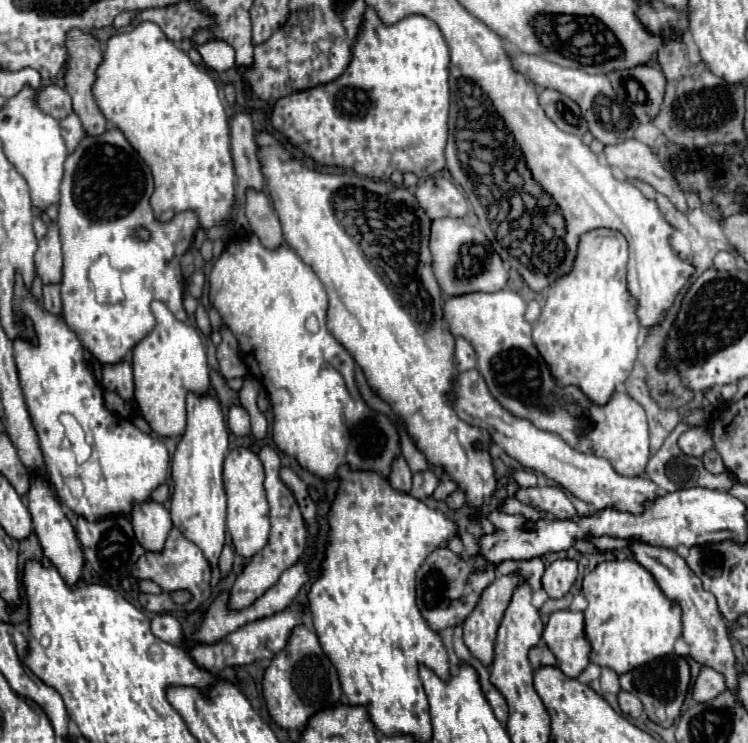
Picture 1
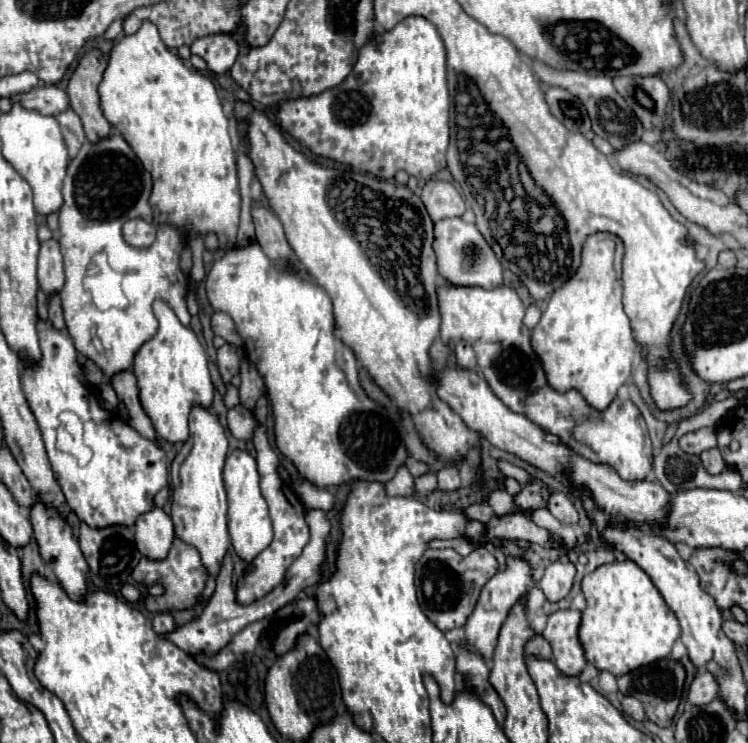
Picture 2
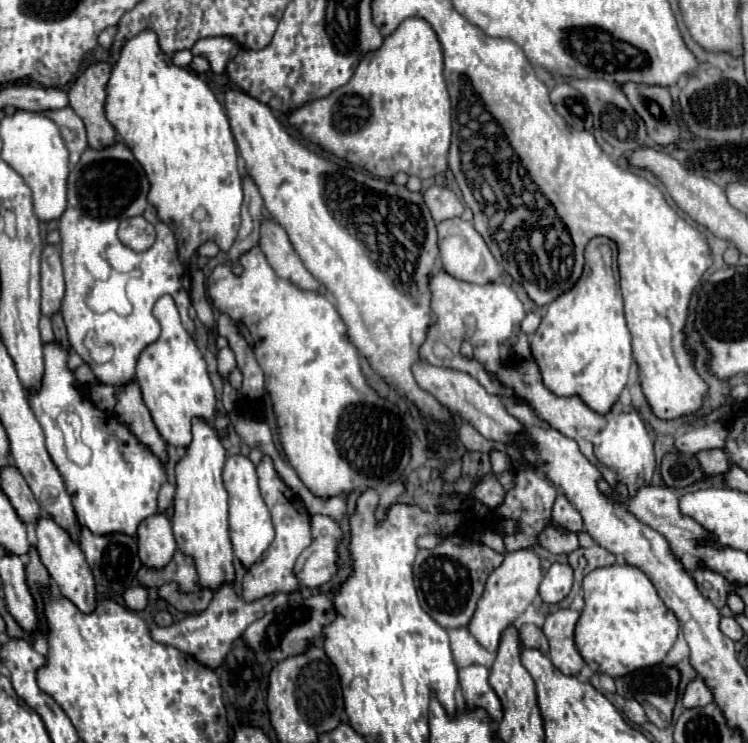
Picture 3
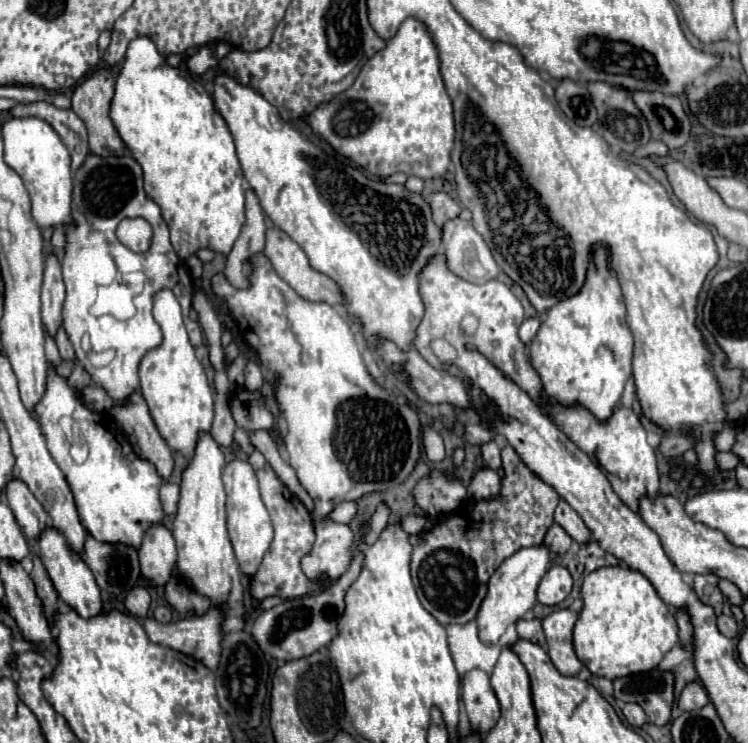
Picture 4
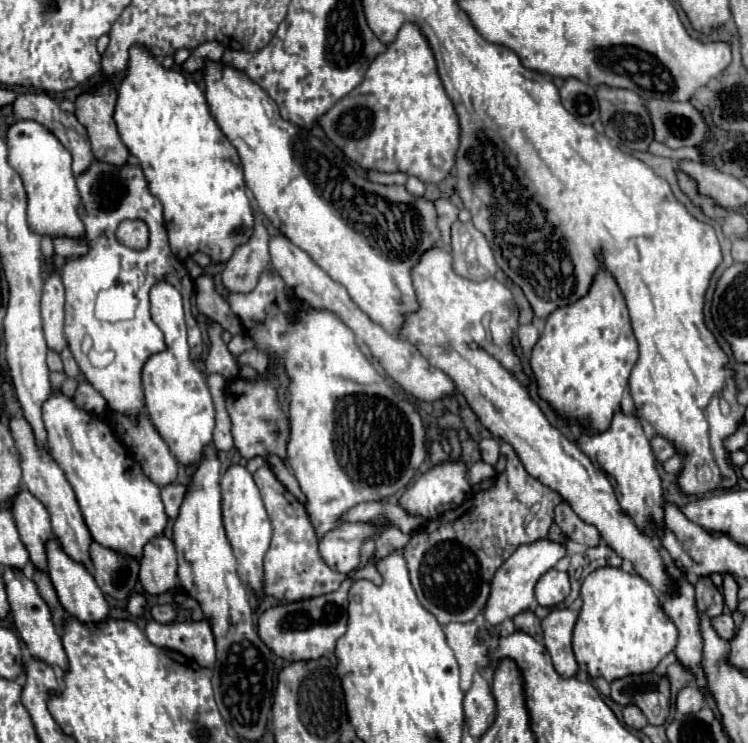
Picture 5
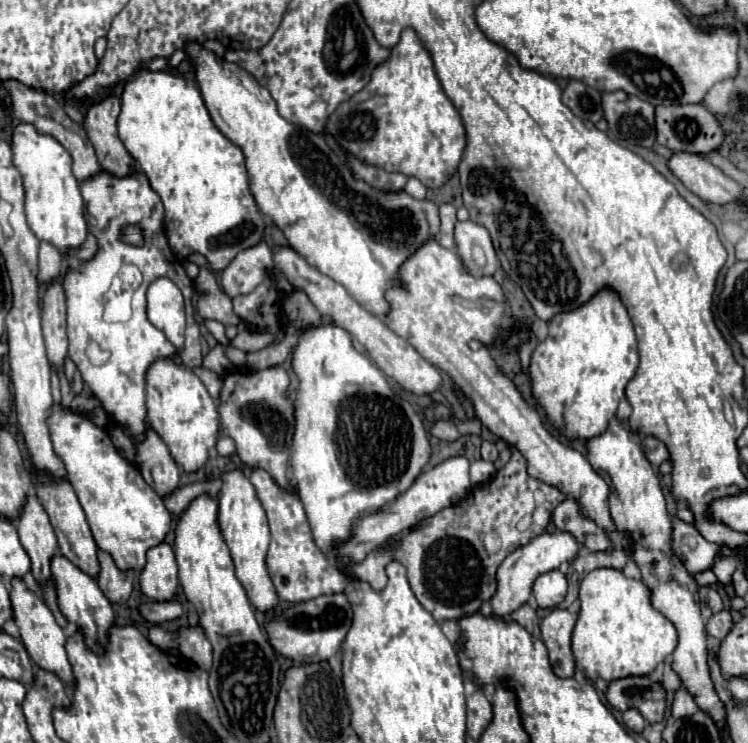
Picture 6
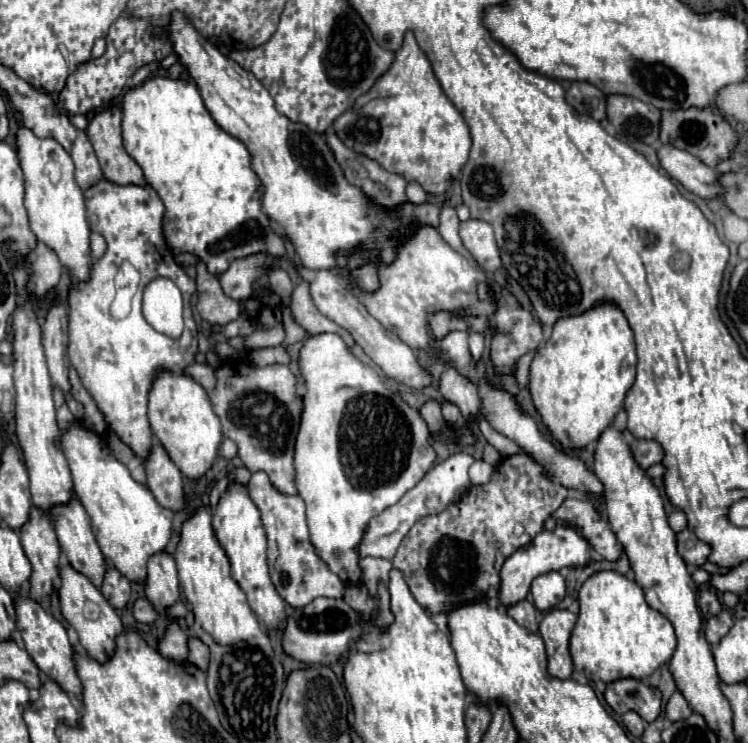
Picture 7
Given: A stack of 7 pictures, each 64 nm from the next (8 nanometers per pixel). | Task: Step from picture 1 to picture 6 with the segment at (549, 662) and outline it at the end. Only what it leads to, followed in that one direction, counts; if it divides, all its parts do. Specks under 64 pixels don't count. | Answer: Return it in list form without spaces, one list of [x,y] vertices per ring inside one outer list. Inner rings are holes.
[[[524,604],[522,608],[518,608],[516,612],[510,614],[510,620],[518,622],[520,626],[524,626],[532,636],[540,638],[540,624],[538,624],[538,616],[536,616],[536,610],[528,604]]]

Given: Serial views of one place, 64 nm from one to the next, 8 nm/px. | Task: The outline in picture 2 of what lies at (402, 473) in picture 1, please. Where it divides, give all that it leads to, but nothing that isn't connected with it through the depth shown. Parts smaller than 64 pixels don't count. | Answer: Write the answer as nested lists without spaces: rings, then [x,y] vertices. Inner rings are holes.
[[[400,466],[396,476],[386,484],[388,496],[410,496],[414,488],[414,478],[406,466]]]

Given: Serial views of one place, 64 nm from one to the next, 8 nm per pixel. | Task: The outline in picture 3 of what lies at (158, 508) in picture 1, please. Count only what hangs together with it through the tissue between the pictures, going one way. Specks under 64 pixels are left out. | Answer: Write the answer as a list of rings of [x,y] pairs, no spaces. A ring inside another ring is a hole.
[[[156,512],[138,524],[136,542],[142,564],[148,564],[150,568],[162,568],[168,564],[177,549],[172,524],[162,512]]]

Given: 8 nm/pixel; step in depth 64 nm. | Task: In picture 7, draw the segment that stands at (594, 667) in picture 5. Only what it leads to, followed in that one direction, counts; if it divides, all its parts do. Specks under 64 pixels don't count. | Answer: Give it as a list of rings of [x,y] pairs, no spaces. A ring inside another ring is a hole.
[[[614,570],[596,572],[582,584],[580,594],[578,594],[578,604],[580,604],[580,614],[578,614],[578,622],[572,630],[570,654],[574,660],[574,668],[578,672],[584,672],[590,682],[598,682],[598,680],[612,682],[612,680],[620,680],[620,678],[644,680],[658,666],[666,663],[666,660],[670,660],[670,656],[676,648],[674,626],[658,610],[654,610],[646,604],[644,592],[634,580],[628,580],[626,576],[622,576],[620,572],[614,572]]]

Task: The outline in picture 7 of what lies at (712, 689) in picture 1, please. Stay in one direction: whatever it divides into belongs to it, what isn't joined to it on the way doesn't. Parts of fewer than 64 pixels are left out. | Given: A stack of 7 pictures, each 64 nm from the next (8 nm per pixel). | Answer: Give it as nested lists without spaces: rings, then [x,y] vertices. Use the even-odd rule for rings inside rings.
[[[674,692],[672,698],[666,704],[666,716],[668,716],[668,720],[676,722],[676,720],[682,720],[682,718],[688,718],[690,714],[692,714],[692,708],[690,708],[688,700],[684,698],[684,694],[682,692]]]

